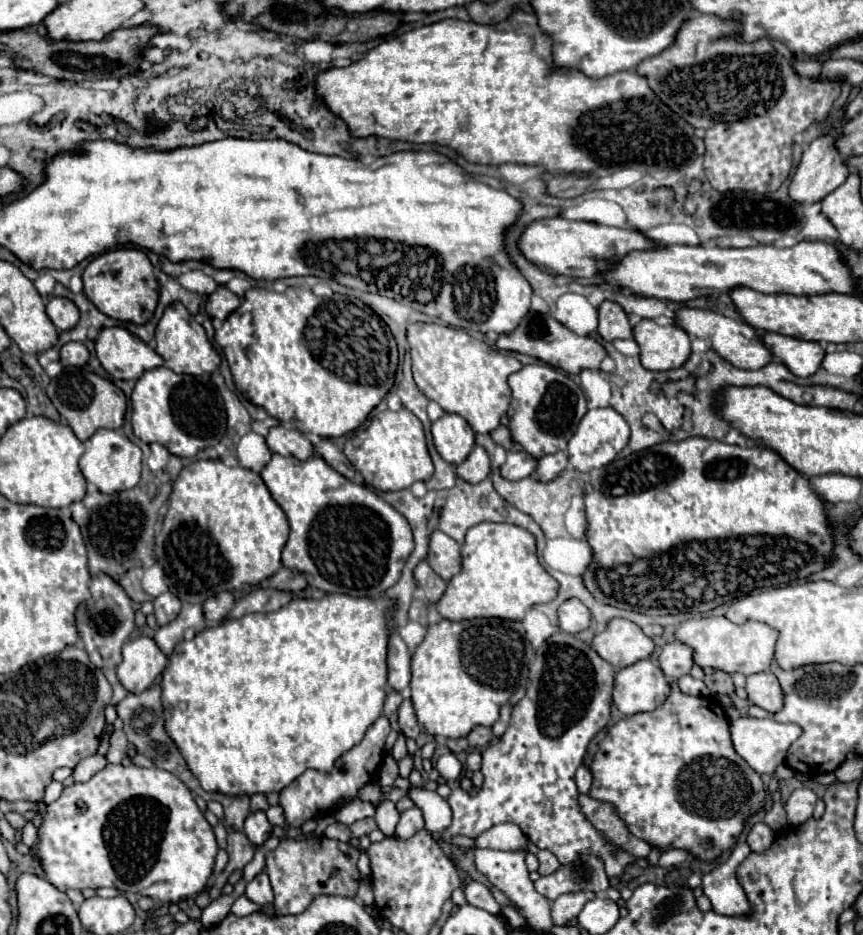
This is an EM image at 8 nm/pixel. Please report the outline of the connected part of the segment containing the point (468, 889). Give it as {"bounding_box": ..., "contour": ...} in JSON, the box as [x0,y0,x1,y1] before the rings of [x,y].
{"bounding_box":[465,880,501,914],"contour":[[[475,880],[469,882],[465,886],[465,898],[467,898],[469,904],[473,904],[477,908],[483,908],[483,910],[487,910],[491,914],[499,914],[501,912],[501,906],[495,902],[495,898],[489,892],[489,888],[485,884],[481,884],[481,882],[475,882]]]}

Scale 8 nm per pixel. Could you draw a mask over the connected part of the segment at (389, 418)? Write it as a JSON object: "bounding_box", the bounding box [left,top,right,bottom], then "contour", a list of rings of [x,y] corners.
{"bounding_box":[343,408,433,492],"contour":[[[405,408],[397,412],[385,410],[373,416],[369,426],[360,428],[348,438],[343,452],[363,476],[365,484],[381,492],[409,488],[413,482],[429,480],[433,474],[433,462],[427,452],[423,426],[419,418]]]}

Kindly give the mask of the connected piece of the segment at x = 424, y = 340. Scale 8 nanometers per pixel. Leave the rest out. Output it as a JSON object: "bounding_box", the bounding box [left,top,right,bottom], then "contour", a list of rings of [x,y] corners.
{"bounding_box":[407,324,523,434],"contour":[[[409,324],[407,340],[411,346],[413,378],[419,390],[445,412],[463,416],[477,434],[491,434],[511,402],[507,378],[519,372],[523,364],[515,356],[497,352],[467,332],[443,324]]]}

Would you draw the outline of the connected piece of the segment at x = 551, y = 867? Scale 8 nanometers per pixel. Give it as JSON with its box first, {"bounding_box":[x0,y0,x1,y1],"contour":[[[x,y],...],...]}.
{"bounding_box":[537,850,561,876],"contour":[[[539,850],[537,858],[539,858],[539,874],[541,874],[541,876],[553,874],[553,872],[561,866],[561,864],[559,864],[559,860],[555,858],[555,854],[553,854],[553,852],[549,852],[549,850]]]}

